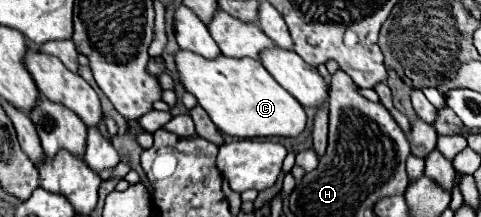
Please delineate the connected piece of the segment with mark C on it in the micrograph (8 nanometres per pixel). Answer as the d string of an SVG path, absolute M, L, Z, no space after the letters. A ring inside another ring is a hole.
M180 50L176 54L180 82L198 98L220 132L234 138L296 138L306 130L308 116L300 102L286 92L254 58L218 56L206 60L194 52Z

